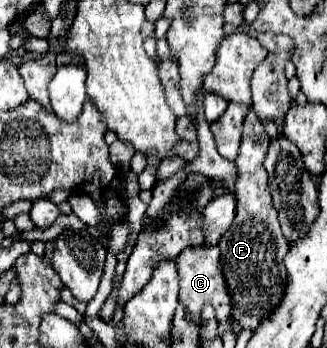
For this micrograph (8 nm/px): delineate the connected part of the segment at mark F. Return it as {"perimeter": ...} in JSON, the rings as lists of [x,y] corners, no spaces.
{"perimeter":[[[250,112],[244,120],[242,146],[236,158],[238,164],[238,182],[236,182],[236,218],[226,230],[224,238],[218,242],[220,264],[226,278],[232,318],[240,328],[256,330],[264,318],[268,318],[282,302],[286,292],[286,268],[282,258],[290,250],[290,244],[284,240],[278,224],[278,212],[272,206],[272,196],[268,188],[268,174],[264,168],[264,158],[268,152],[270,138],[264,132],[256,114]]]}

